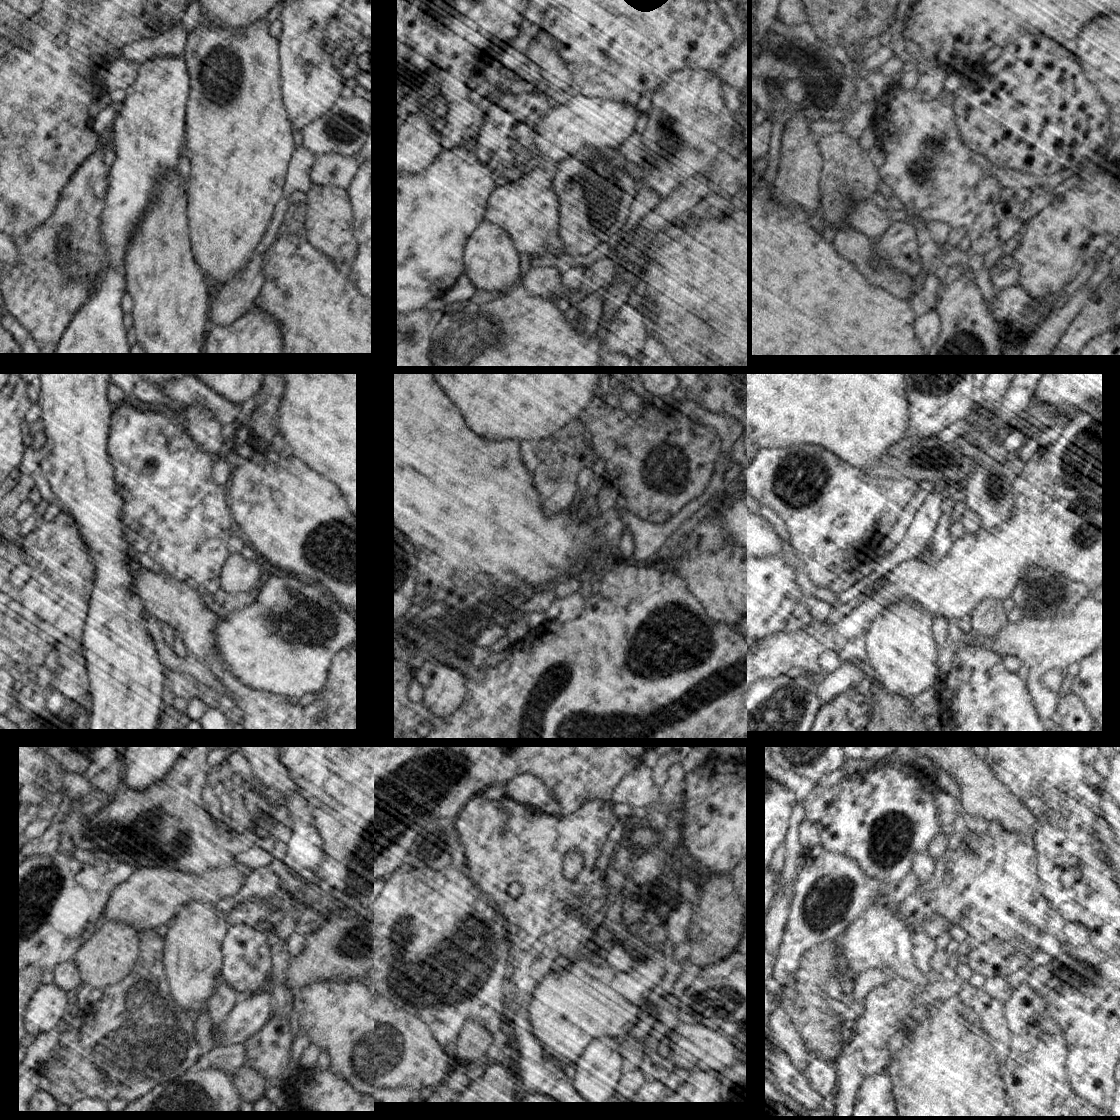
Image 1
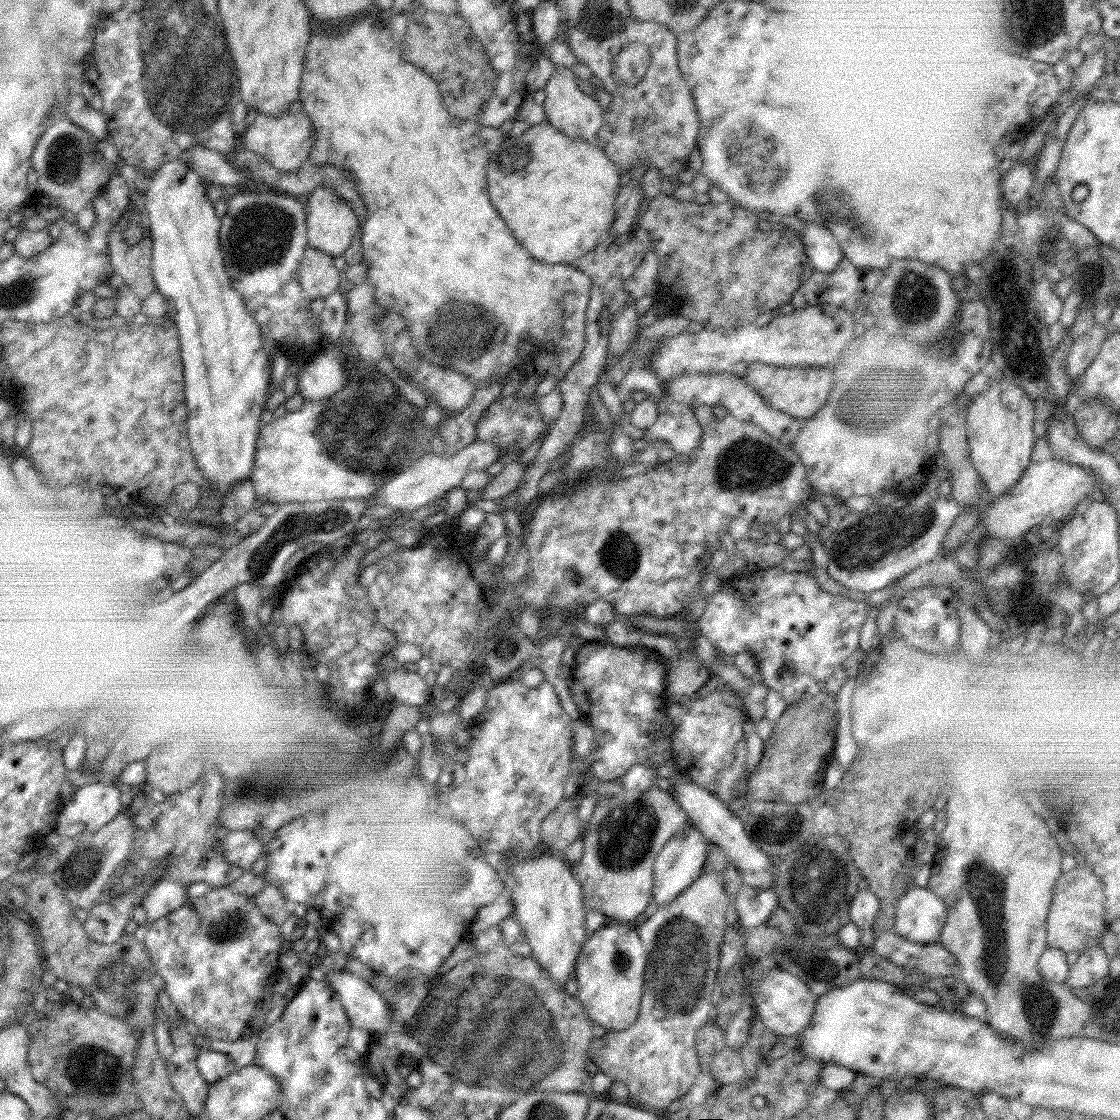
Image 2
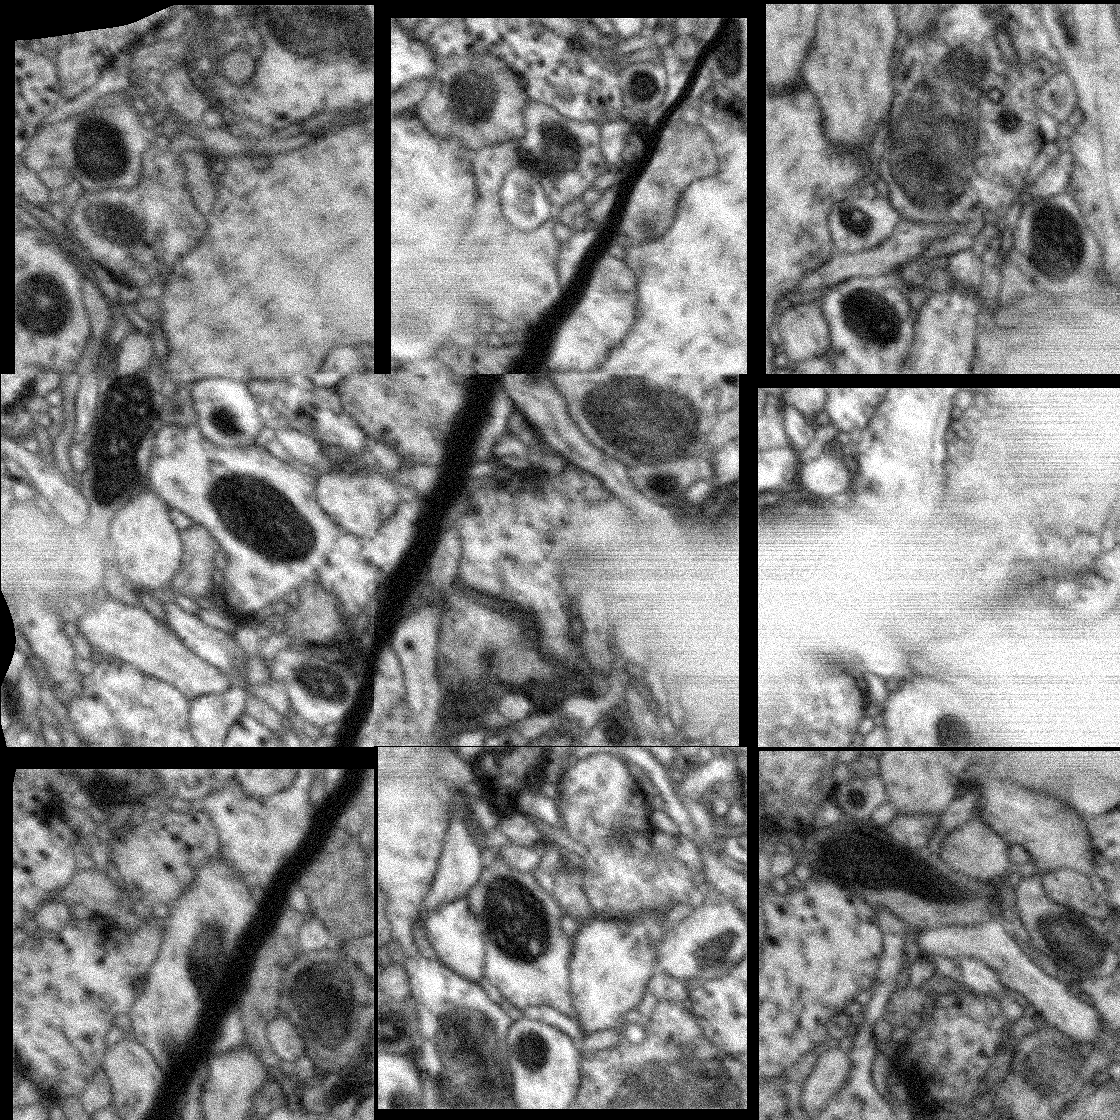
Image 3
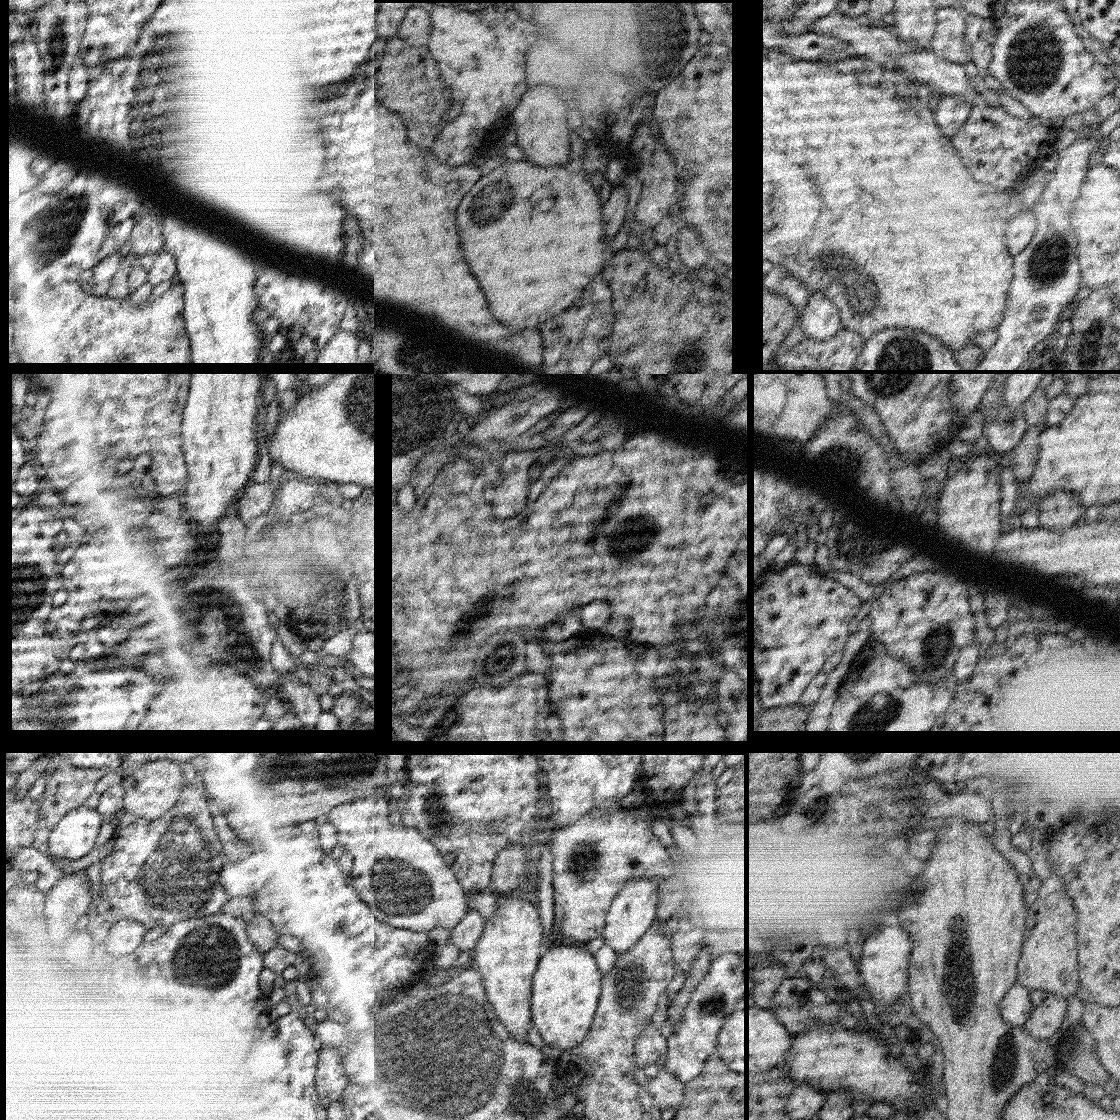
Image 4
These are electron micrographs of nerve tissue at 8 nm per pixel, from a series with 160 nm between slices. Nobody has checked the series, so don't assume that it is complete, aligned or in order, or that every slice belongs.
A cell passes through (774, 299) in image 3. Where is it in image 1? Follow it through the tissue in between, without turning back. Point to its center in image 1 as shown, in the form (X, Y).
(469, 506)

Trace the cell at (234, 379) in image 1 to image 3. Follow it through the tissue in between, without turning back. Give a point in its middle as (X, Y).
(804, 333)

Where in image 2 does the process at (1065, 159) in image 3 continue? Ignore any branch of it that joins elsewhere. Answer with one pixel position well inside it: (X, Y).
(80, 112)

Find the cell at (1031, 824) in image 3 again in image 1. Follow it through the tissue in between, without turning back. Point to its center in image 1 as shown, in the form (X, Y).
(151, 896)

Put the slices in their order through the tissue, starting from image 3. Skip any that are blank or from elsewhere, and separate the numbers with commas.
3, 2, 4, 1

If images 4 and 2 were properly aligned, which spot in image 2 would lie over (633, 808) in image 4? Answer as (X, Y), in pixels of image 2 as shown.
(671, 784)

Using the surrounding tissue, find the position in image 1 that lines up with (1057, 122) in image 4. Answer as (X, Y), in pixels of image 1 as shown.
(952, 229)

